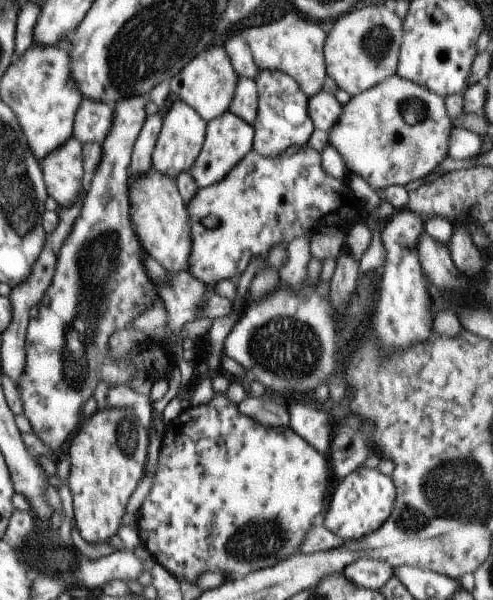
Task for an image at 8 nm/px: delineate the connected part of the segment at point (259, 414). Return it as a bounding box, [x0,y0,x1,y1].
[235,392,288,427]

